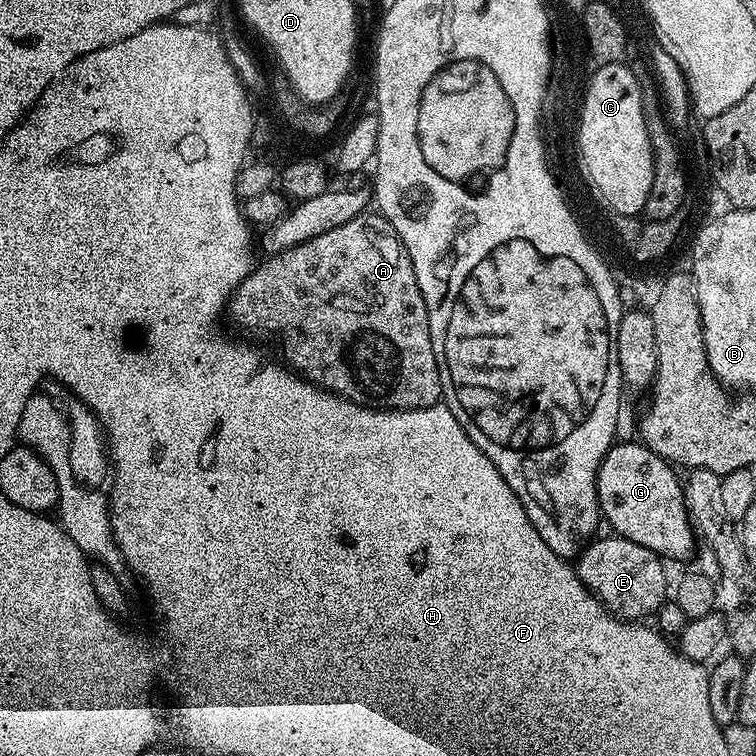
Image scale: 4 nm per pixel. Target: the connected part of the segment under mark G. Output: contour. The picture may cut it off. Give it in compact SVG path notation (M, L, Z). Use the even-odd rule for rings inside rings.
M642 442L620 443L613 443L596 475L601 517L615 535L646 546L665 561L686 559L695 550L698 536L688 516L684 485L681 477L676 477L677 469Z

